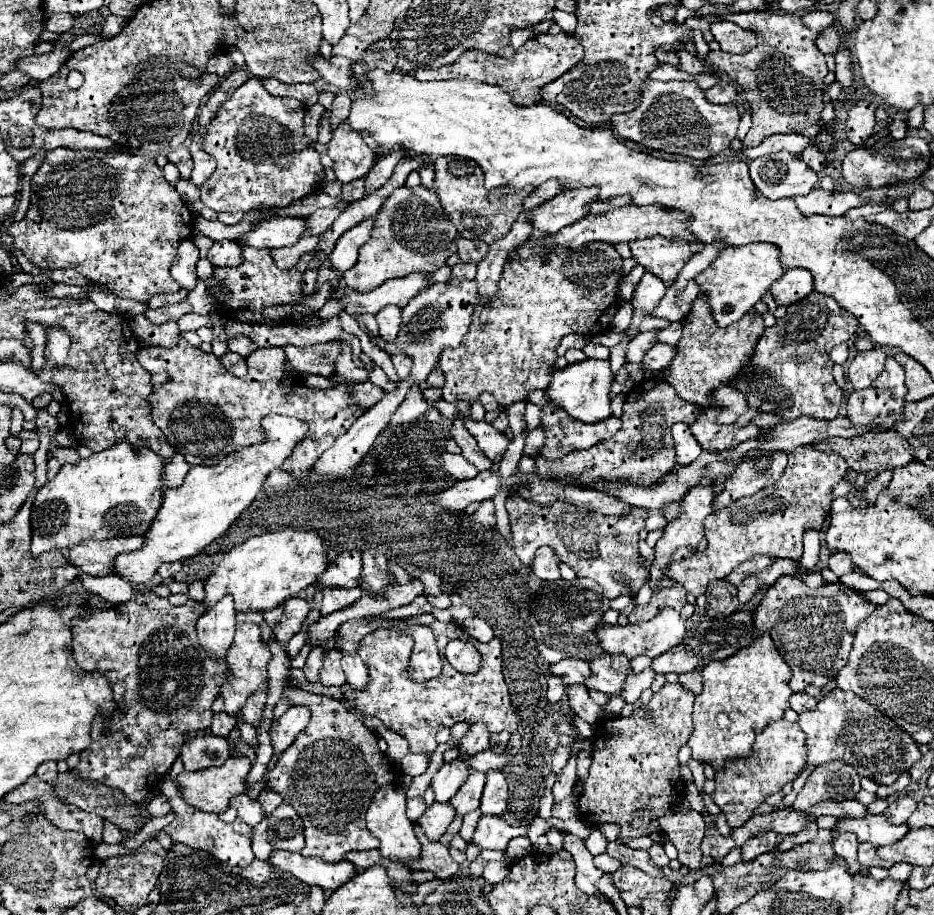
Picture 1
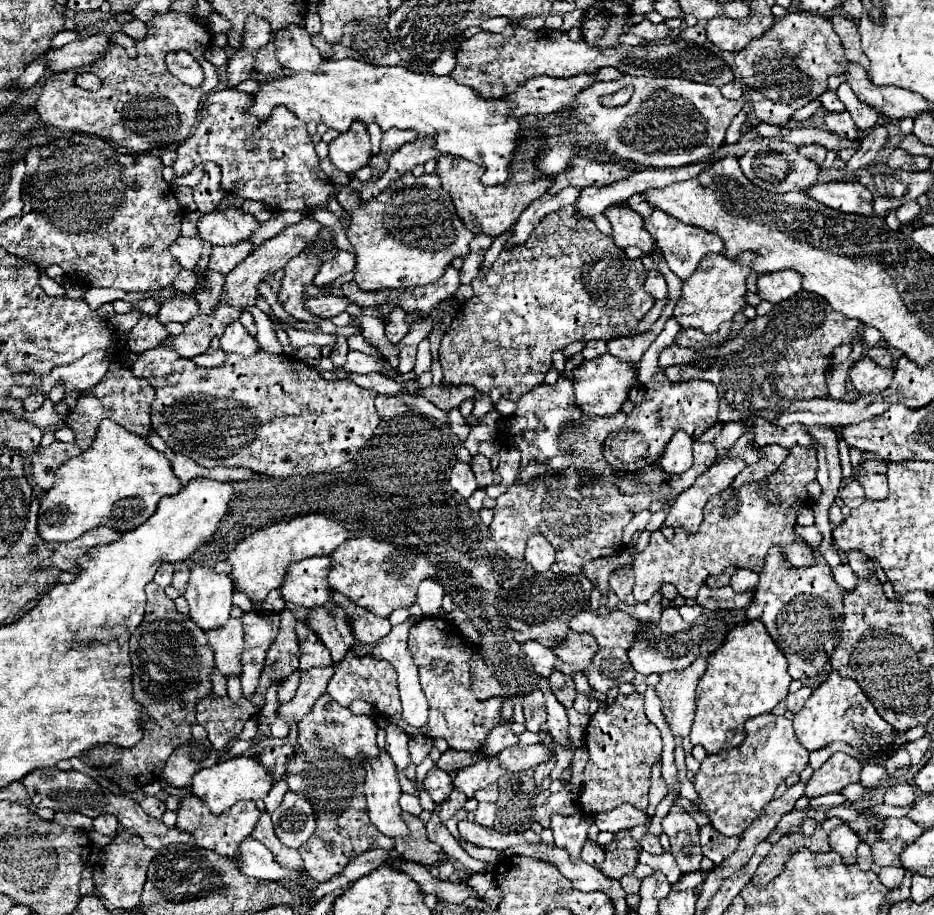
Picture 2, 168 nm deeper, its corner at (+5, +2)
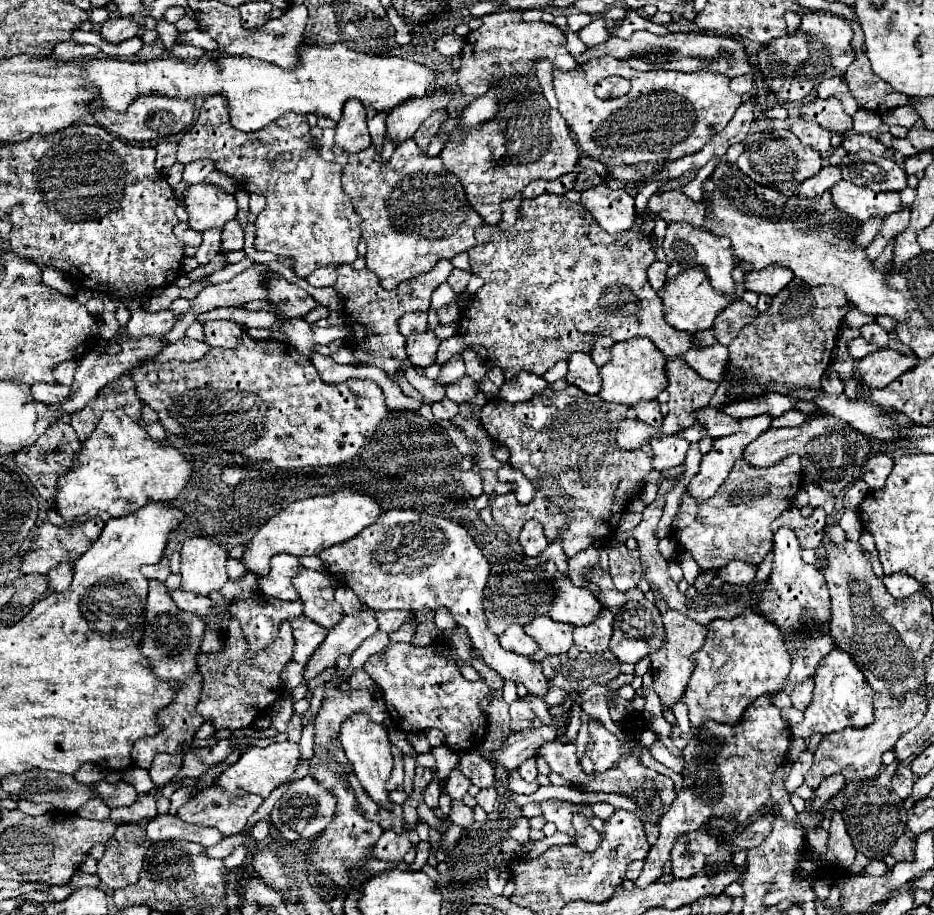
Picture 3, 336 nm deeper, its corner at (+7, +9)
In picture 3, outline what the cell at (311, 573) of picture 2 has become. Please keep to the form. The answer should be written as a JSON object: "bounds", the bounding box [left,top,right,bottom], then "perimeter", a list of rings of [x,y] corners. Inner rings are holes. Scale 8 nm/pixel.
{"bounds":[258,554,304,600],"perimeter":[[[276,554],[270,562],[270,574],[266,578],[258,578],[260,588],[266,596],[274,596],[280,600],[298,600],[298,592],[292,586],[292,580],[304,570],[298,558],[290,554]]]}

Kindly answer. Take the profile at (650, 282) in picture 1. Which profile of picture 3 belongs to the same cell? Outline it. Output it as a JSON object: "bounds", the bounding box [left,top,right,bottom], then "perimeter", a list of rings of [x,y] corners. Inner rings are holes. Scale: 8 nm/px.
{"bounds":[648,260,668,291],"perimeter":[[[656,260],[648,268],[648,282],[652,284],[654,290],[658,291],[664,286],[664,282],[666,282],[666,270],[668,270],[668,264],[666,262],[660,262],[660,260]]]}

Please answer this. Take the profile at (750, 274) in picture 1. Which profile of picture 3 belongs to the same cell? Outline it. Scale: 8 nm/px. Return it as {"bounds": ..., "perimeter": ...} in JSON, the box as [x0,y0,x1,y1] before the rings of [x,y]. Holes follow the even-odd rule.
{"bounds":[662,266,732,332],"perimeter":[[[692,266],[692,268],[682,270],[674,280],[666,284],[662,292],[662,302],[664,302],[666,322],[670,322],[670,326],[684,332],[698,332],[698,330],[712,328],[714,318],[732,302],[732,298],[714,290],[702,266]]]}

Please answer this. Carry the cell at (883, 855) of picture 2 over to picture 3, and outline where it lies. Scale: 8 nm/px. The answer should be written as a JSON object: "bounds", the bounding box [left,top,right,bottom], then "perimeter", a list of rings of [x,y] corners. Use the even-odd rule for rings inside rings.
{"bounds":[888,836,914,860],"perimeter":[[[900,836],[896,842],[894,842],[894,846],[888,850],[888,854],[892,856],[892,858],[896,858],[896,860],[914,860],[912,858],[912,852],[914,852],[914,840],[910,840],[910,838],[906,838],[906,836]]]}

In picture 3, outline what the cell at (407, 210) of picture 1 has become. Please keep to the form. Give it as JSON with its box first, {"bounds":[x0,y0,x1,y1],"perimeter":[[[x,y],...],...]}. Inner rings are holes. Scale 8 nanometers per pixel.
{"bounds":[342,138,482,290],"perimeter":[[[412,138],[402,142],[388,162],[380,162],[378,158],[380,154],[372,148],[352,154],[342,172],[342,188],[350,196],[352,206],[360,216],[362,238],[368,244],[366,268],[380,278],[380,286],[384,290],[392,290],[408,278],[430,272],[438,260],[450,260],[456,254],[472,248],[476,244],[474,232],[482,224],[482,218],[478,218],[478,214],[470,210],[458,178],[446,172],[440,158],[428,158],[426,154],[422,154]]]}

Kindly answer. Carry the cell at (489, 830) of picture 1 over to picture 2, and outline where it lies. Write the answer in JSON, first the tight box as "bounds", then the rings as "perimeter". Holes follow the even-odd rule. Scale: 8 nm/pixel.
{"bounds":[476,803,496,827],"perimeter":[[[480,803],[476,809],[476,823],[492,827],[496,817],[496,805],[494,803]]]}

